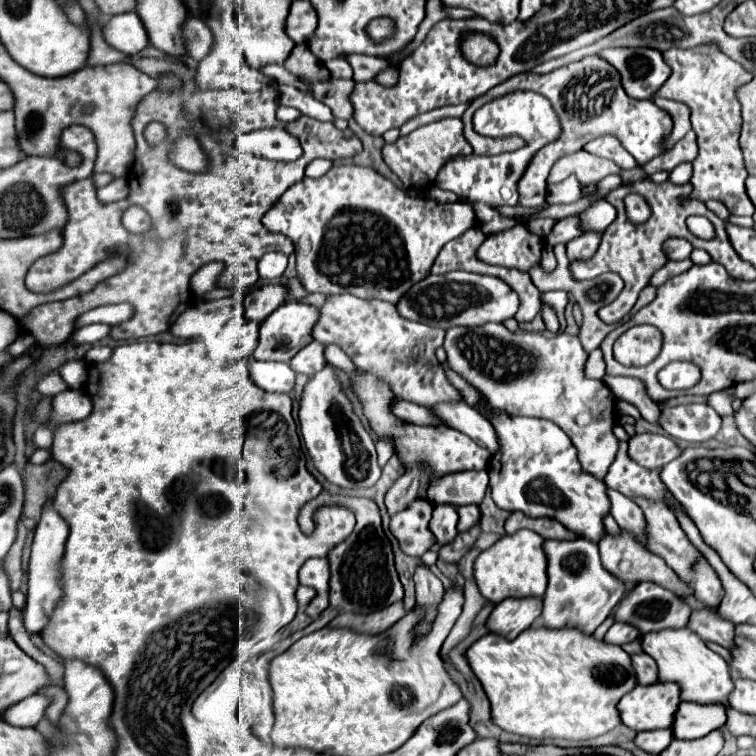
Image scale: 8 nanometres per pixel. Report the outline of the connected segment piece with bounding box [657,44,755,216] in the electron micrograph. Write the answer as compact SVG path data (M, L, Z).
M699 44L687 50L671 48L663 52L663 58L671 66L673 74L657 92L657 96L687 104L695 122L699 156L693 160L693 198L701 202L713 198L723 202L731 214L753 216L755 206L745 192L747 172L739 148L741 104L735 94L739 86L753 80L753 74L723 54L717 44Z

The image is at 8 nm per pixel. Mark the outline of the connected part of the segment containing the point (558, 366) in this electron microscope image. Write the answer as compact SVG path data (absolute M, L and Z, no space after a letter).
M483 324L477 328L449 328L445 334L445 342L443 348L447 352L447 366L457 372L461 378L465 378L471 386L479 388L481 392L485 392L485 396L489 398L489 402L493 404L493 408L501 408L505 412L511 412L513 416L537 416L537 418L545 418L555 422L557 426L561 426L567 436L573 440L573 446L577 448L577 460L581 460L581 468L585 468L585 472L589 472L591 476L603 480L605 472L609 472L609 464L613 464L613 456L617 456L617 448L619 448L619 440L613 434L613 426L615 426L615 410L617 410L617 398L613 396L613 392L609 392L605 388L603 380L593 380L585 376L585 362L587 362L587 352L583 350L579 336L571 336L571 334L555 334L555 336L545 336L539 332L509 332L503 324Z

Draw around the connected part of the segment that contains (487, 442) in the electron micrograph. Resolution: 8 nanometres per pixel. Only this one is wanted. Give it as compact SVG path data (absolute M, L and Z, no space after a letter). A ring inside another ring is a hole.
M455 400L451 404L435 404L433 412L441 416L441 424L445 424L447 428L467 434L477 444L487 448L491 454L497 452L499 444L493 426L477 410L465 404L465 400Z

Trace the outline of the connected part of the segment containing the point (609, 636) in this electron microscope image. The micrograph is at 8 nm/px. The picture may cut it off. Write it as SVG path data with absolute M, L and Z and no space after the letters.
M615 622L615 624L607 630L607 634L605 634L605 642L607 642L607 644L617 644L617 646L621 646L621 644L633 642L637 636L639 636L639 630L637 630L637 628L629 626L629 624L625 624L625 622Z

